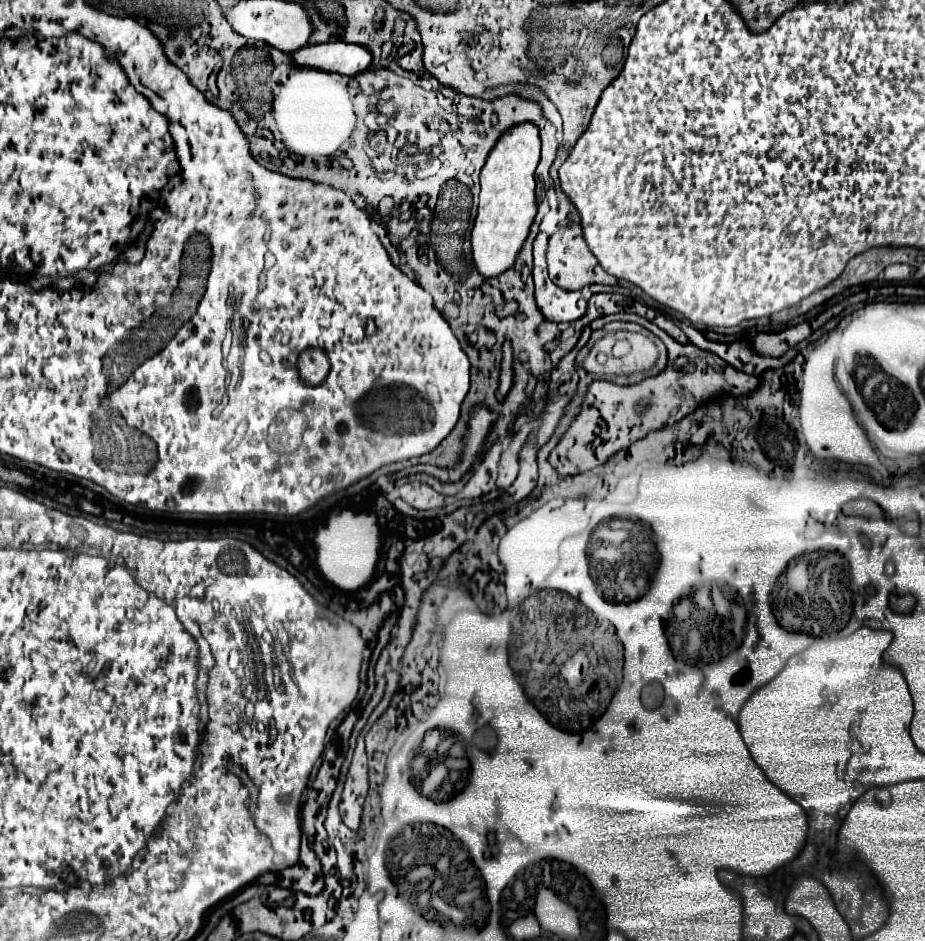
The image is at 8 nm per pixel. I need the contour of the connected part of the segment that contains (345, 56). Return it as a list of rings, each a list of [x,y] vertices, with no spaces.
[[[322,43],[322,45],[306,45],[292,53],[292,63],[296,67],[312,67],[326,73],[340,73],[354,77],[362,73],[372,61],[372,55],[362,45],[352,43]]]

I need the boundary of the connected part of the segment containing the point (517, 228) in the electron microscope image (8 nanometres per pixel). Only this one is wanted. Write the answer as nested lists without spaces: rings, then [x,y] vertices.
[[[520,123],[510,133],[504,133],[498,145],[490,151],[480,173],[480,201],[474,227],[470,233],[472,265],[484,279],[492,279],[510,269],[530,235],[536,219],[536,183],[534,171],[540,161],[540,137],[532,123]]]

